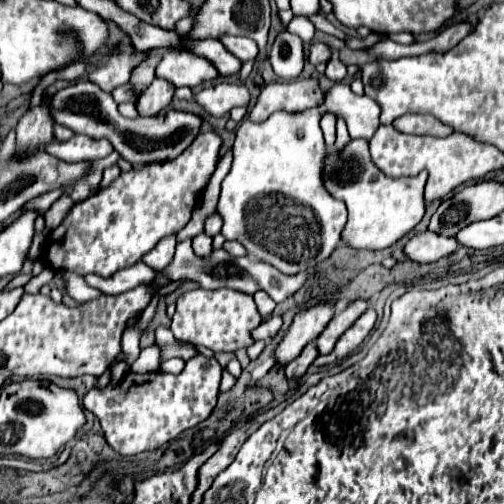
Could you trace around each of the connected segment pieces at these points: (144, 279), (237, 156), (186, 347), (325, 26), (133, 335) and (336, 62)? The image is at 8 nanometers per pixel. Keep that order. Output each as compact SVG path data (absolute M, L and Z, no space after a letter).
M135 262L135 266L129 266L125 270L119 270L115 276L111 278L101 278L95 274L87 274L85 282L93 288L99 288L103 294L121 294L127 292L131 288L137 288L141 284L147 284L155 278L157 270L147 266L145 262Z
M335 84L331 90L325 92L323 102L321 102L319 106L315 106L315 108L307 108L307 110L301 110L301 112L283 112L283 110L281 110L281 112L271 114L271 118L267 118L263 124L255 124L255 122L251 122L251 120L245 118L243 124L237 128L237 138L235 138L235 144L233 144L233 166L231 166L229 174L225 176L225 180L223 180L223 184L221 184L221 196L219 196L219 206L217 206L217 212L219 212L219 216L223 218L223 230L221 230L221 234L223 234L227 240L239 240L239 242L247 248L249 256L259 258L259 260L263 260L263 262L271 262L271 264L273 264L279 272L283 272L283 274L307 272L307 270L311 270L313 266L317 266L319 262L327 260L327 258L331 256L331 252L337 248L337 244L339 244L339 240L341 240L341 232L343 232L343 228L345 228L345 224L347 224L347 208L345 208L345 202L339 202L337 198L333 198L331 194L327 194L327 188L325 188L325 184L323 184L323 166L325 166L325 160L327 160L327 154L329 154L329 152L327 152L325 138L323 138L323 132L321 132L319 122L321 122L321 116L323 116L325 112L333 112L336 116L342 117L346 121L348 129L350 129L352 139L365 137L366 140L370 140L379 127L379 106L377 106L375 102L371 102L371 98L367 98L367 96L355 96L347 84Z
M157 328L155 330L155 346L161 350L161 362L163 360L169 360L169 358L183 358L183 360L189 360L193 356L197 356L197 348L189 342L183 342L179 338L175 338L172 332L169 332L169 328Z
M323 15L307 16L307 18L313 22L316 30L333 35L345 42L346 35L340 34L340 30L328 22Z
M153 298L153 300L149 302L149 306L143 310L141 320L139 320L137 326L127 328L127 330L123 332L121 352L127 356L127 364L129 364L129 366L137 360L137 356L139 356L139 352L141 352L141 348L139 348L139 336L141 336L141 332L147 328L149 320L153 318L153 314L155 314L155 306L157 306L157 300L159 300L159 298Z
M331 48L331 60L326 65L325 74L334 82L341 81L347 74L347 67L339 59L339 51Z

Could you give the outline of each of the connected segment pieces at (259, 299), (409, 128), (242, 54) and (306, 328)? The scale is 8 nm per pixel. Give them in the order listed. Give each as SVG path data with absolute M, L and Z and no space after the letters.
M257 292L255 296L255 304L257 304L257 310L259 310L259 314L263 316L263 318L267 318L271 312L273 312L273 308L275 308L275 302L265 294L265 292Z
M405 114L399 116L393 126L399 132L407 132L407 134L415 134L415 130L429 130L429 132L447 132L451 134L451 126L439 122L437 118L431 118L429 114Z
M227 36L227 38L221 38L221 42L223 42L223 44L227 46L227 50L231 50L231 54L235 54L241 62L255 60L255 56L257 56L257 46L255 46L255 42L251 42L251 38Z
M331 302L299 312L295 316L289 332L285 334L285 338L279 342L279 346L275 350L277 366L287 366L293 358L297 358L301 354L301 350L323 332L323 328L329 324L331 316L333 316Z

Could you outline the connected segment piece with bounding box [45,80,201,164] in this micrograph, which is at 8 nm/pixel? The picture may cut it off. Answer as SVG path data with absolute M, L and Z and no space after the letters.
M89 80L77 82L73 86L67 86L47 96L45 104L55 124L71 128L75 134L87 132L87 136L91 138L107 138L125 160L135 162L135 164L163 162L163 160L175 158L195 140L195 136L199 134L199 126L201 126L199 116L189 114L189 112L177 112L177 110L167 110L157 116L143 116L135 120L123 118L111 94L99 90L99 86L95 86Z

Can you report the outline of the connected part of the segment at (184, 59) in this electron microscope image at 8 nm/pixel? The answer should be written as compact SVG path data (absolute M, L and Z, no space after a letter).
M179 50L179 52L167 52L161 58L157 66L157 76L167 78L177 88L179 86L195 88L201 82L215 80L219 72L207 58L197 56L191 50Z

